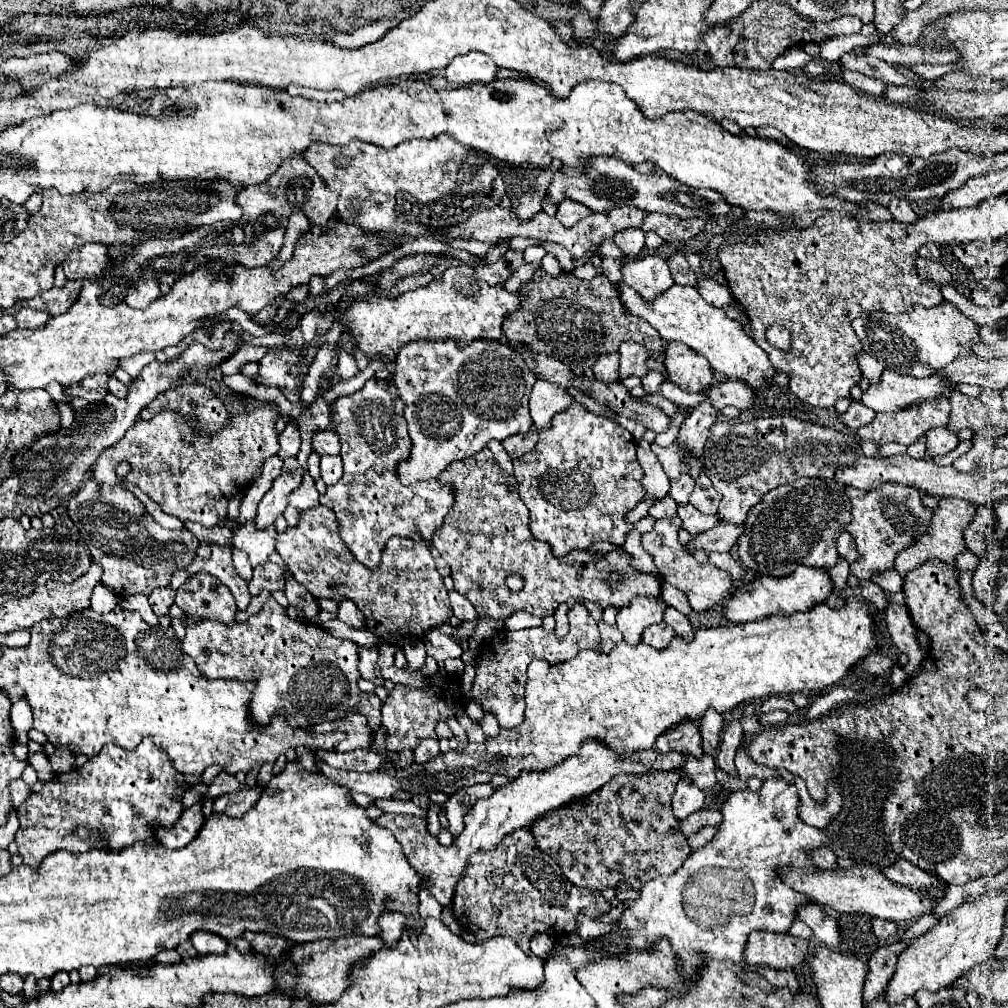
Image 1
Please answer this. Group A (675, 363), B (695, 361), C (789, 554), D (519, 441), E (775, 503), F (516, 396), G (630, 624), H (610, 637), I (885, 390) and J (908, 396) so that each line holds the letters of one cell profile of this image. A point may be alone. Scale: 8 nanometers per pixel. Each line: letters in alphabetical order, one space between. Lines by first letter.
A B
C E
D
F
G
H
I J

